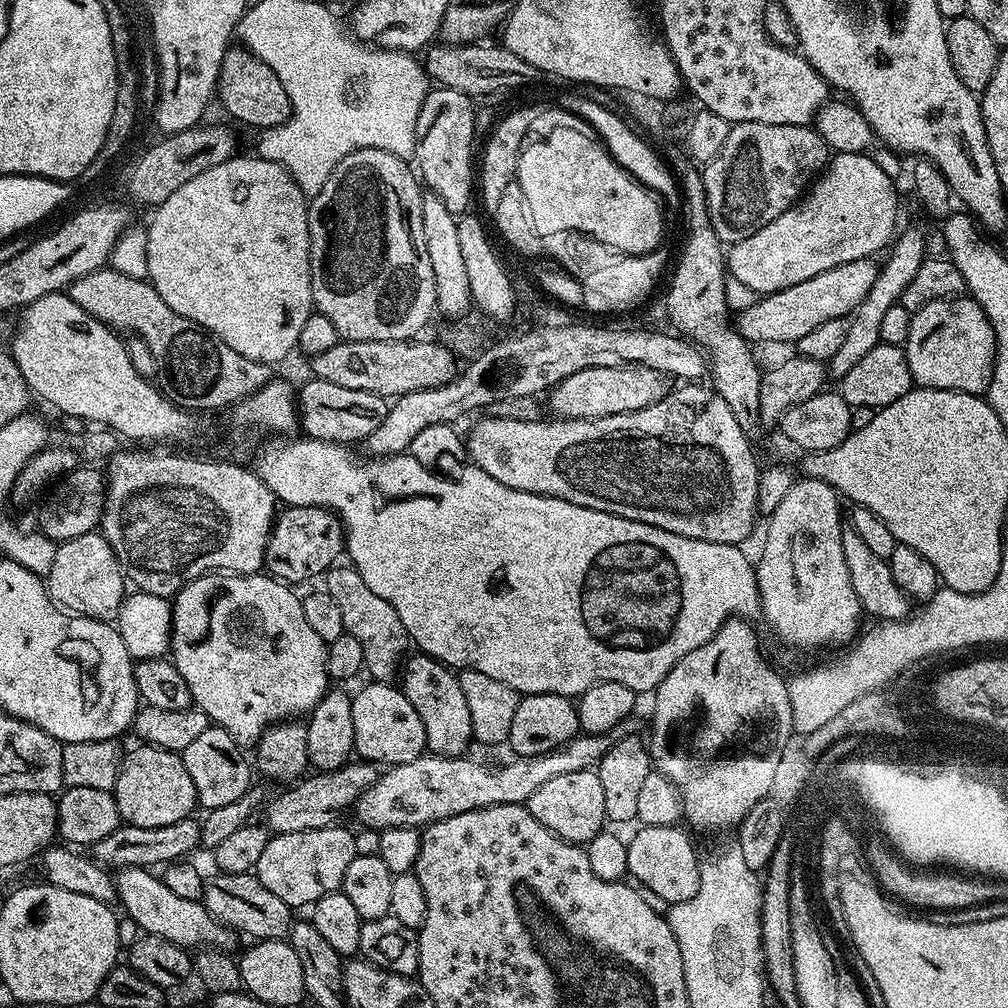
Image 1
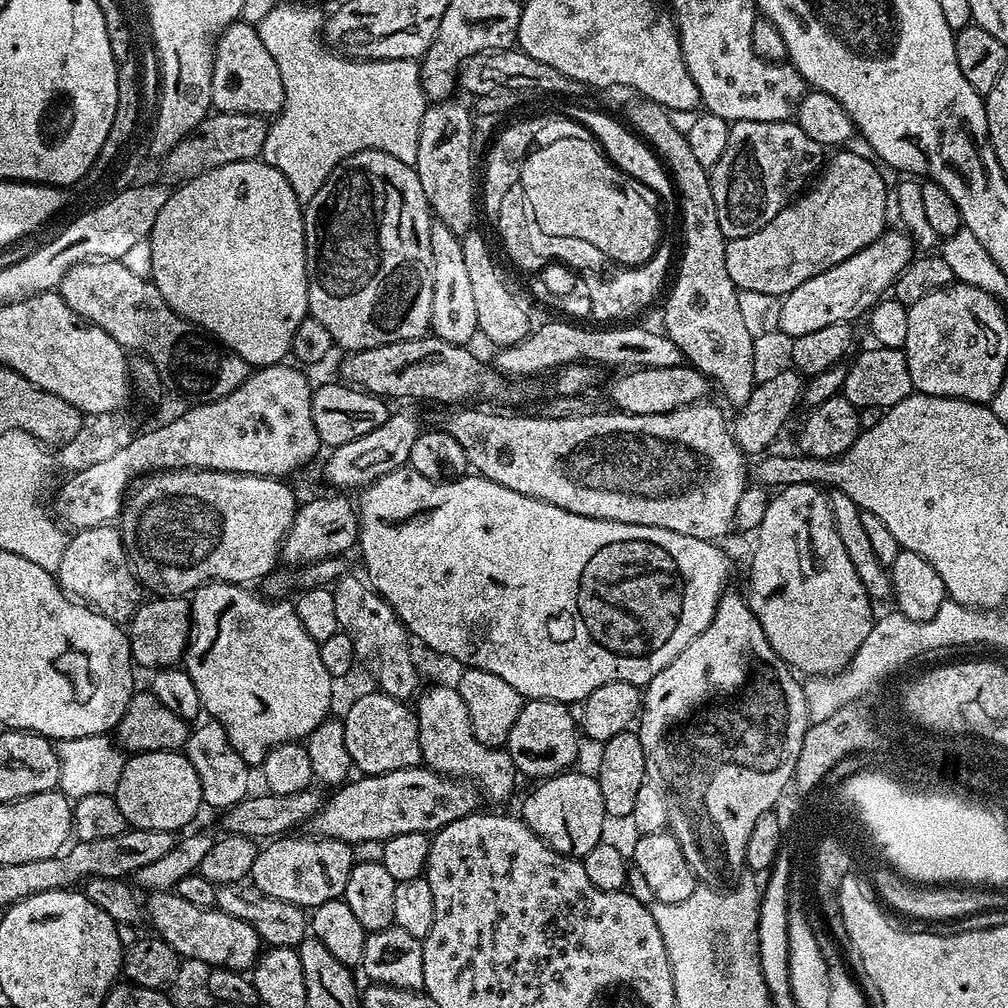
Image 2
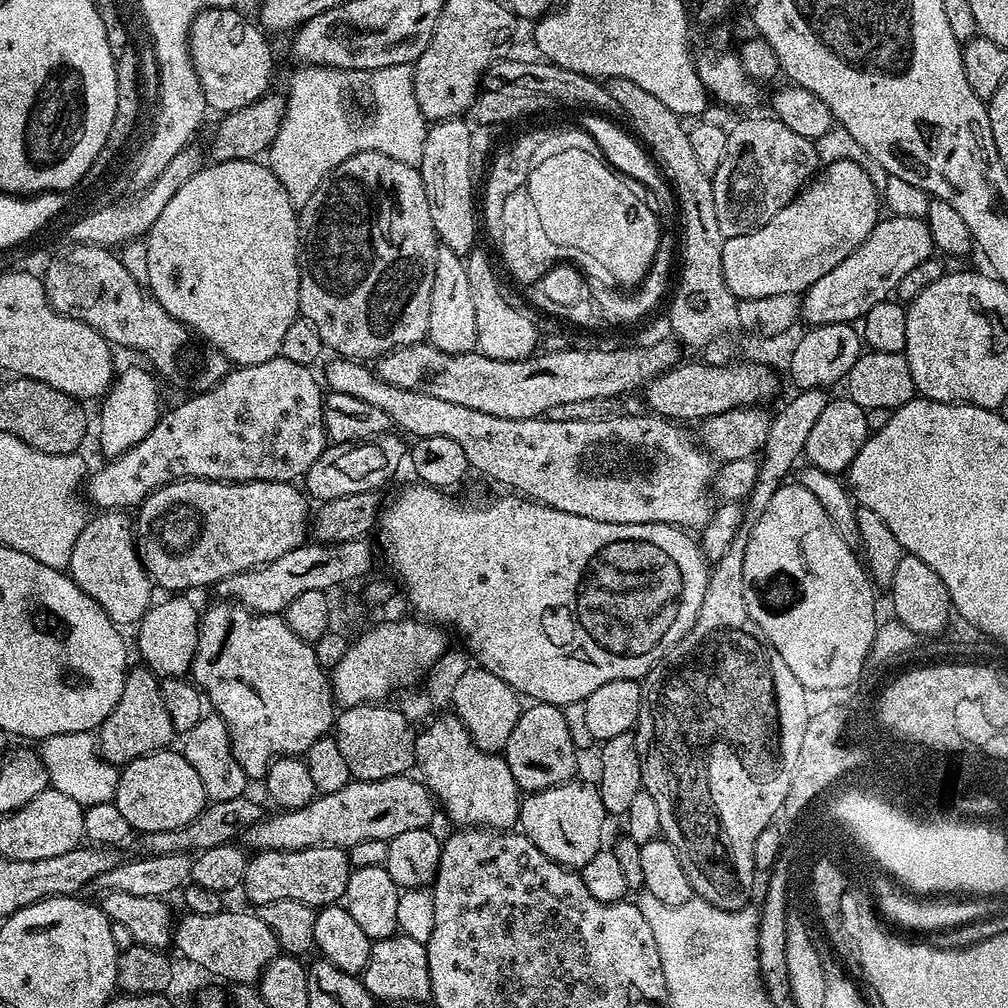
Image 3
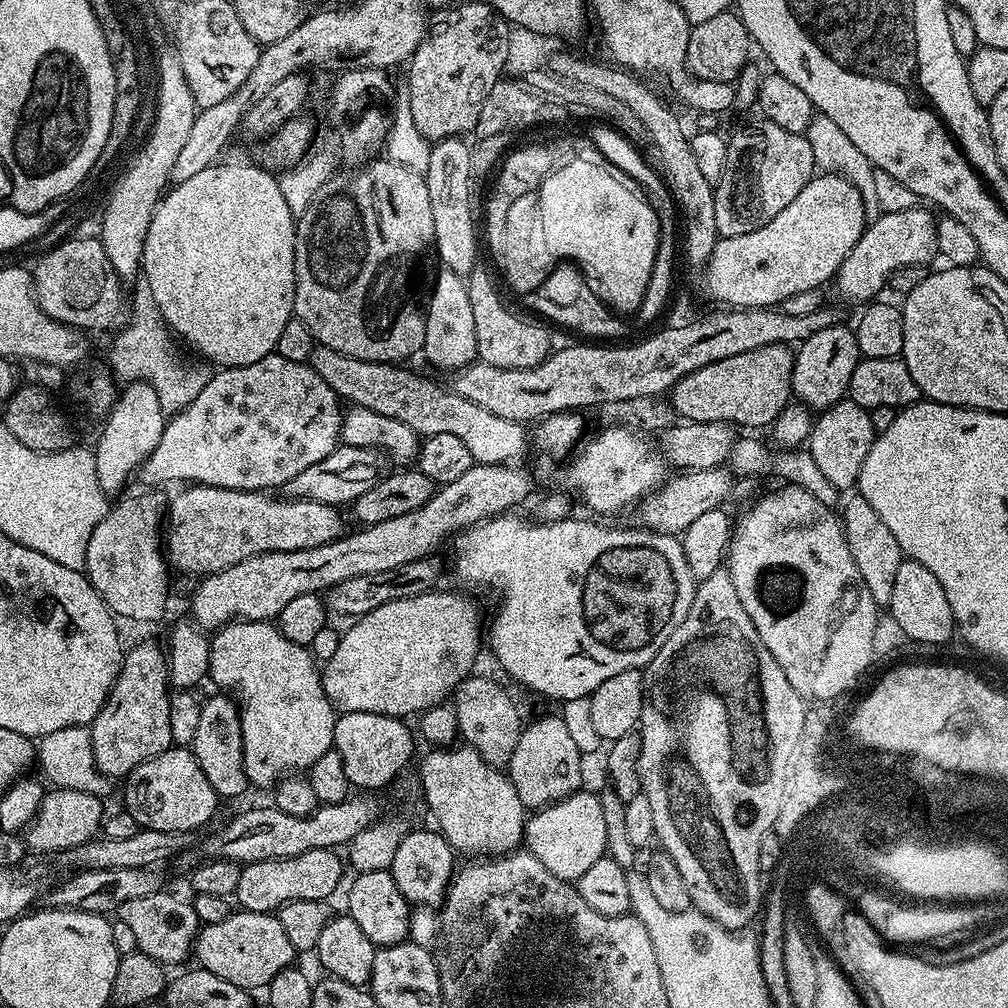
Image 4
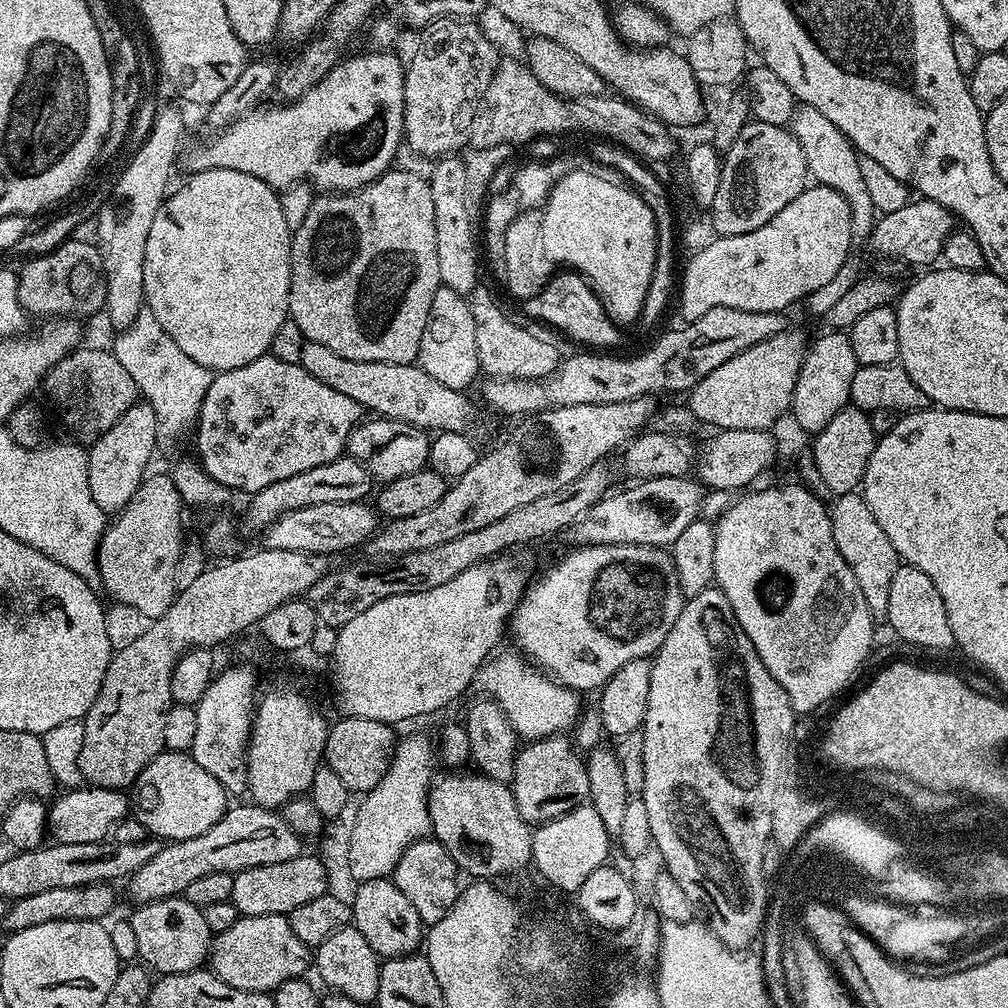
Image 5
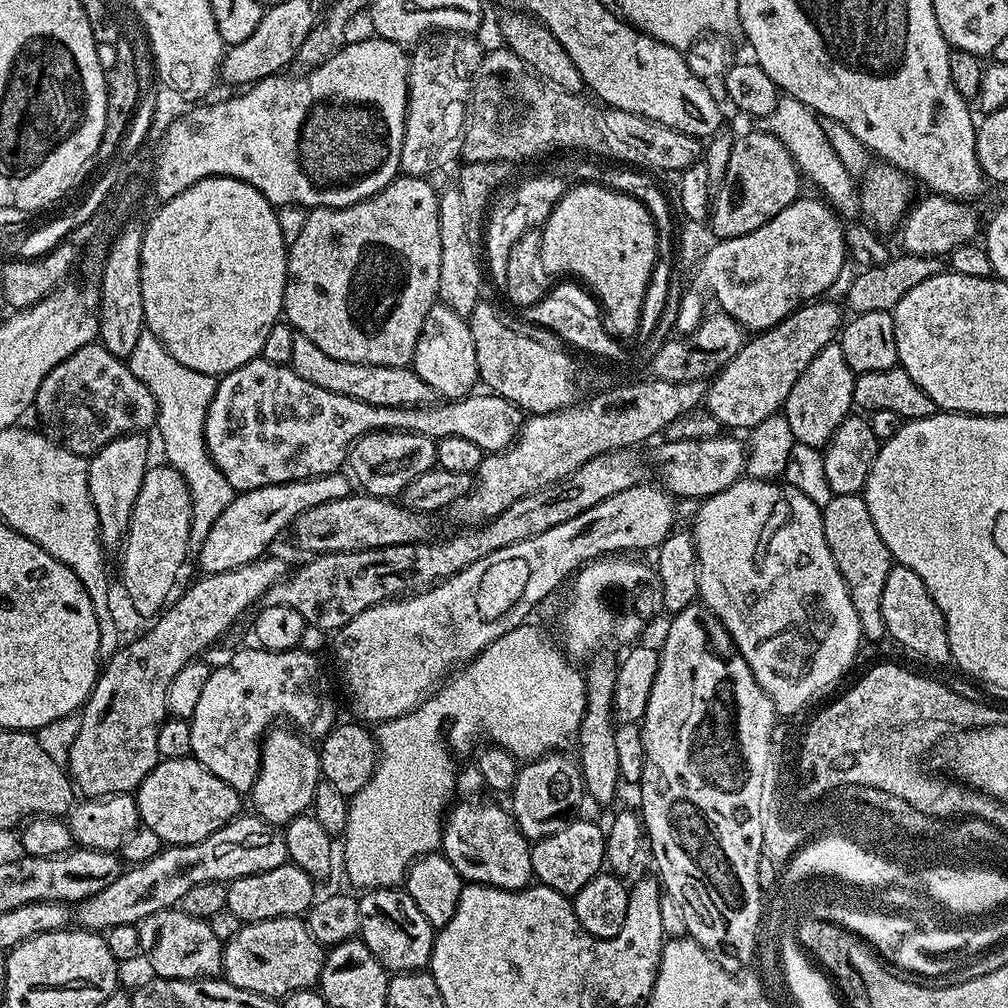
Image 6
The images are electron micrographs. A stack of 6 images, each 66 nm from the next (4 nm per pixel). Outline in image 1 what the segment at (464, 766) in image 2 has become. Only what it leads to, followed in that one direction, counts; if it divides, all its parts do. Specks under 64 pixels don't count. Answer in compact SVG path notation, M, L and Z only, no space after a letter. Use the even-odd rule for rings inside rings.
M423 654L409 655L402 664L404 684L402 690L410 698L410 706L418 710L422 726L426 726L427 751L438 756L462 756L473 743L470 726L470 706L466 706L466 694L462 694L460 677L448 665Z

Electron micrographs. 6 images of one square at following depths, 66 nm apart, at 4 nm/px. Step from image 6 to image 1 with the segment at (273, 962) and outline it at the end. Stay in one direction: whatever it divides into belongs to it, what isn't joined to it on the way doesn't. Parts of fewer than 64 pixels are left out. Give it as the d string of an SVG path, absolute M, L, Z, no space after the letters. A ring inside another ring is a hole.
M122 868L115 873L116 899L119 907L124 907L123 915L137 924L141 933L166 938L189 950L220 949L223 952L233 951L237 933L220 924L206 911L199 900L181 898L170 891L170 886L159 875L147 868Z

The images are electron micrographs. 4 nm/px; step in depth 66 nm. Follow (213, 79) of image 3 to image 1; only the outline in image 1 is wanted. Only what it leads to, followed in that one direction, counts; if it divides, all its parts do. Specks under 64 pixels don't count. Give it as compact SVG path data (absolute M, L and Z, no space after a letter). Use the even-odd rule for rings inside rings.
M243 46L229 47L228 53L224 56L224 61L220 67L220 82L218 85L218 100L224 103L224 108L240 124L249 124L252 128L269 128L275 130L281 124L286 123L292 116L292 106L288 97L288 89L278 82L278 74L266 66L258 57L253 56L247 48Z

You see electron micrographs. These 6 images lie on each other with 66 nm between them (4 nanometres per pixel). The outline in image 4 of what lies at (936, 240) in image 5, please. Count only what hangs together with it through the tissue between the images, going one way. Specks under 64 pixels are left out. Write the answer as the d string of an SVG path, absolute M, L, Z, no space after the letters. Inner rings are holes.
M924 206L904 209L893 213L881 212L876 220L865 227L862 238L850 250L850 254L842 262L836 272L834 285L836 292L844 300L852 304L867 305L875 301L876 296L891 281L892 273L906 266L915 264L927 265L931 256L937 255L936 224L937 217L932 217Z

